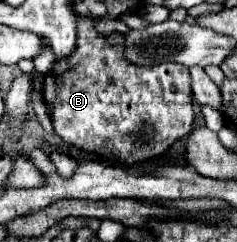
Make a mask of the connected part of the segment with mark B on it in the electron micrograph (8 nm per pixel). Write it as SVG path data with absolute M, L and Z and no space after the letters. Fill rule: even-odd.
M83 17L75 25L75 51L69 57L55 59L43 77L43 99L49 105L51 123L67 145L131 166L165 155L175 141L191 133L195 111L193 99L189 101L193 91L187 67L173 63L147 69L131 67L123 59L123 37L119 33L111 39L101 37L93 29L91 19ZM143 123L153 127L153 134L148 138L139 136Z

